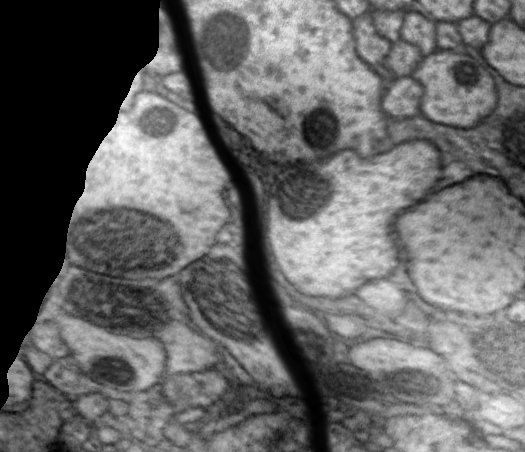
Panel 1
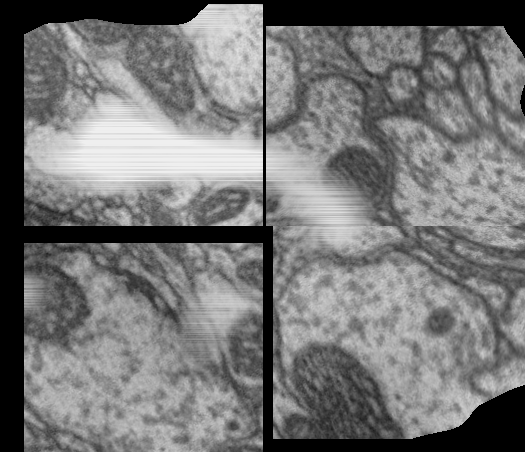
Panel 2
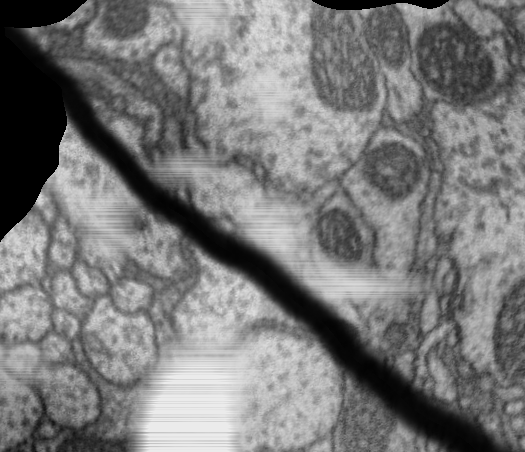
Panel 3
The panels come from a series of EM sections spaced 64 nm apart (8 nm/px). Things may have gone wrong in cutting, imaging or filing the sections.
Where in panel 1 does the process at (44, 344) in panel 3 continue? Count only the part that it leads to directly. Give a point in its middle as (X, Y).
(475, 33)

